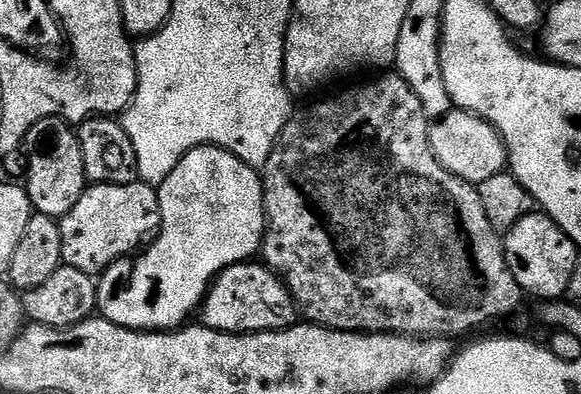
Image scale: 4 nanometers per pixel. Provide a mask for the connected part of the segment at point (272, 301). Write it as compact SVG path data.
M249 260L234 263L212 281L212 287L204 297L198 318L210 329L221 330L227 334L260 334L264 330L288 330L297 325L298 307L292 299L288 285L270 267L256 260Z

